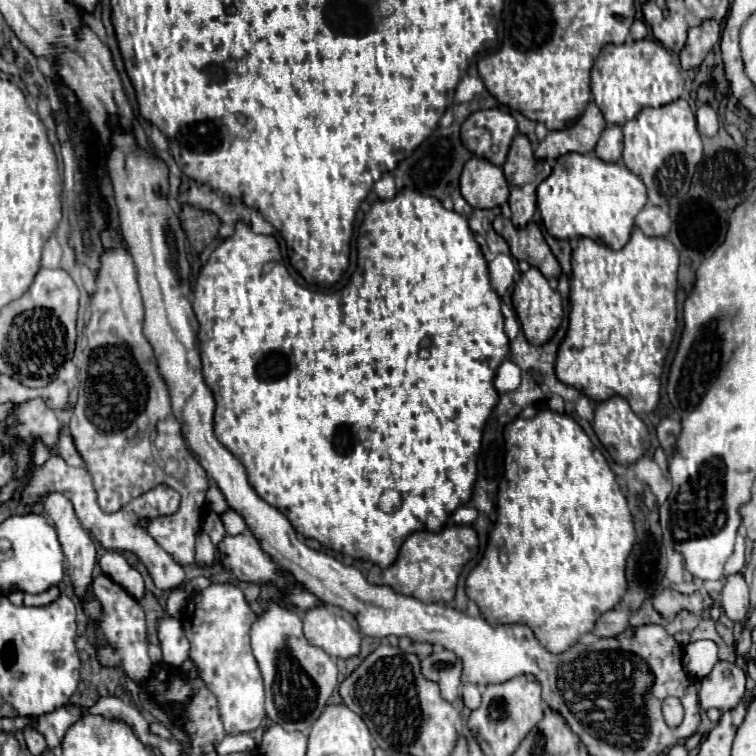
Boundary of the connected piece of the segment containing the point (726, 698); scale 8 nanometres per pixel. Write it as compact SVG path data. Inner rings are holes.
M718 662L712 672L702 678L700 686L700 704L704 710L718 708L730 710L734 708L746 692L744 672L730 662Z

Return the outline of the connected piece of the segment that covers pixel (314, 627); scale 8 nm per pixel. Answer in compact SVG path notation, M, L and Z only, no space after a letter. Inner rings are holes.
M316 606L304 616L306 638L334 658L352 658L360 652L362 634L330 606Z

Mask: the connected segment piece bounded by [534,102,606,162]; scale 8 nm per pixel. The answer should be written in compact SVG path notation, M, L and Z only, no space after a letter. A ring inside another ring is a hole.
M590 102L582 114L582 118L566 128L566 130L556 130L550 132L534 150L536 158L542 160L556 160L558 156L564 156L568 152L580 152L580 154L588 154L594 150L602 130L604 130L606 122L604 116L600 112L600 108Z

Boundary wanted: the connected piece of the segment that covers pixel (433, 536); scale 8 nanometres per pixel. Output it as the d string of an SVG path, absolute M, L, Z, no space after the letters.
M446 526L440 532L414 532L400 548L398 560L388 566L372 566L368 582L378 586L390 586L404 596L414 596L426 604L450 602L456 594L458 576L468 560L478 552L478 534L472 526Z

